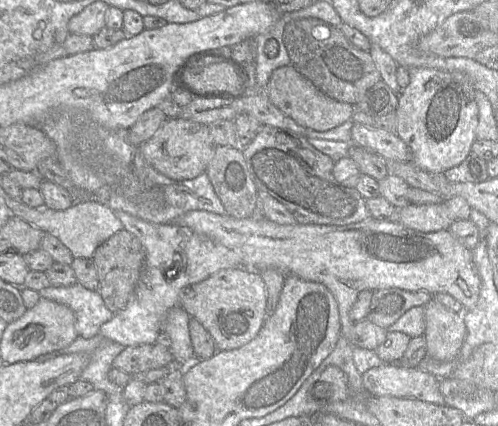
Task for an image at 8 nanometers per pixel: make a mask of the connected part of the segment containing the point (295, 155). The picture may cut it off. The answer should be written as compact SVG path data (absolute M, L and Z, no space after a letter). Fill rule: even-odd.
M262 125L254 139L241 149L258 191L266 192L285 205L297 223L347 225L371 217L366 200L355 187L346 187L336 181L332 173L335 162L310 144L305 136L288 129Z

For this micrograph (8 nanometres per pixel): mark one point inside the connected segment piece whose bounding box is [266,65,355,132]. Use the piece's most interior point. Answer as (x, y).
(290, 91)

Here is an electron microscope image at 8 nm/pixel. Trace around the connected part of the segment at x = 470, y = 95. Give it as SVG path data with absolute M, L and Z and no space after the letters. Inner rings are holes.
M418 67L408 70L410 82L399 94L396 108L397 135L411 149L415 166L444 173L466 159L476 140L479 114L476 89L468 77L458 71Z

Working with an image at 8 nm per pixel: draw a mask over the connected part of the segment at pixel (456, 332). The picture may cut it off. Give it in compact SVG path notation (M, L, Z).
M434 297L424 307L427 356L442 362L452 360L467 334L462 314L447 309Z

